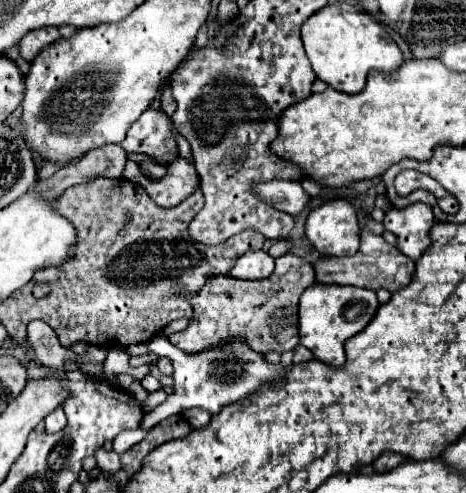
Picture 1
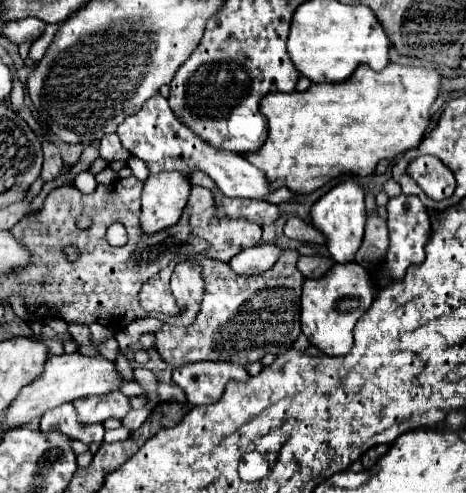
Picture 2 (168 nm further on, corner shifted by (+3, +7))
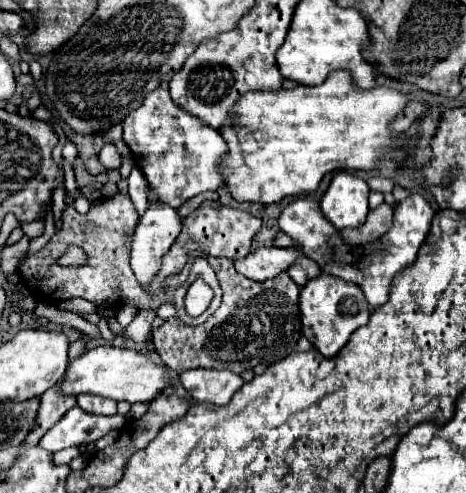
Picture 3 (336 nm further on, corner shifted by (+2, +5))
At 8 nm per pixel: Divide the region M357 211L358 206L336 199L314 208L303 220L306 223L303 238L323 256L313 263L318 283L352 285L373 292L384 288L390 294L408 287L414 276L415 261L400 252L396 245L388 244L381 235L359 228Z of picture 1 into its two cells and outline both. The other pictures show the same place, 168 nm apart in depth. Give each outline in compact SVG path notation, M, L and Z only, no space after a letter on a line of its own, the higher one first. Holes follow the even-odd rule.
M345 199L326 201L322 206L311 210L303 220L306 223L306 235L303 234L303 238L323 257L352 256L360 246L361 228L357 222L357 211L358 206Z
M361 229L358 252L352 256L320 257L313 263L316 280L323 284L352 285L377 292L384 288L390 294L408 287L415 271L415 261L391 246L381 235L370 229Z

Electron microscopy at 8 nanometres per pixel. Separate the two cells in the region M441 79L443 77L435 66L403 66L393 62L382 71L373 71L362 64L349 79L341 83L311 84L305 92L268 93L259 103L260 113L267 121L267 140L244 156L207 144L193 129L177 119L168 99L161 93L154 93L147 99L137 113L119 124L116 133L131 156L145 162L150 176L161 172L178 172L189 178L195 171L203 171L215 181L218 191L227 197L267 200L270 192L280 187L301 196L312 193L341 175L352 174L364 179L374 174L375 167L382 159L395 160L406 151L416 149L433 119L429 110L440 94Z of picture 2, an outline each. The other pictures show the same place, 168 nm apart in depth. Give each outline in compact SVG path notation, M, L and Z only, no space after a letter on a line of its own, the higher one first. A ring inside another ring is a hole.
M393 62L382 71L373 71L362 64L341 83L311 84L305 92L268 93L259 103L260 113L267 121L267 140L244 157L266 175L270 192L286 187L301 196L341 175L352 174L364 179L374 174L382 159L398 159L406 151L419 146L433 119L429 110L440 94L441 79L443 77L435 66L403 66Z
M154 93L137 113L120 123L116 133L131 156L145 162L150 176L161 172L178 172L189 178L195 171L203 171L215 181L218 191L227 197L267 200L270 194L263 172L249 163L244 156L207 144L193 129L177 119L170 109L168 99L161 93Z

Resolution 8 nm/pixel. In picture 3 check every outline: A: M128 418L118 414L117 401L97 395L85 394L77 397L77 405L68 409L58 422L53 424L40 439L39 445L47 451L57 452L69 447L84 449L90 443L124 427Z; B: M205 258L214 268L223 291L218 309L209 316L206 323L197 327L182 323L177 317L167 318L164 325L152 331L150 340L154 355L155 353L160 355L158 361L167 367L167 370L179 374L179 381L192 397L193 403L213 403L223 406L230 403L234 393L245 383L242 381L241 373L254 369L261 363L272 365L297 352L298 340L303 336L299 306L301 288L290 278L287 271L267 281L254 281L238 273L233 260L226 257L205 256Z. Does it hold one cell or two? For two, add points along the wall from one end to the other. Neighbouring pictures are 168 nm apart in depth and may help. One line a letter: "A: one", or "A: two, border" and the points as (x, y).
A: two, border (77, 406), (94, 414), (117, 414)
B: two, border (179, 374), (189, 368), (198, 367), (227, 369), (239, 374)

